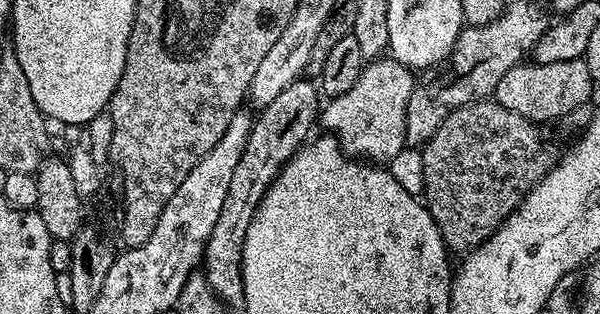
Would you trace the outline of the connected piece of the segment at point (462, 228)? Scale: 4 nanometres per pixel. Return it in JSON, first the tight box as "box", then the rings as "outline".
{"box":[420,101,555,253],"outline":[[[478,101],[476,103],[468,103],[459,109],[455,109],[445,118],[440,125],[435,129],[435,133],[430,139],[420,148],[421,156],[423,157],[423,202],[428,207],[431,217],[435,221],[435,225],[439,229],[439,233],[443,237],[446,248],[450,252],[468,253],[474,247],[478,247],[483,241],[487,241],[487,237],[491,237],[491,233],[495,233],[495,229],[510,213],[517,208],[521,198],[528,193],[532,187],[544,177],[549,168],[555,162],[555,155],[549,152],[549,147],[545,143],[541,143],[542,128],[534,123],[531,119],[519,117],[519,113],[511,113],[511,109],[503,109],[503,105],[499,105],[496,101]]]}

